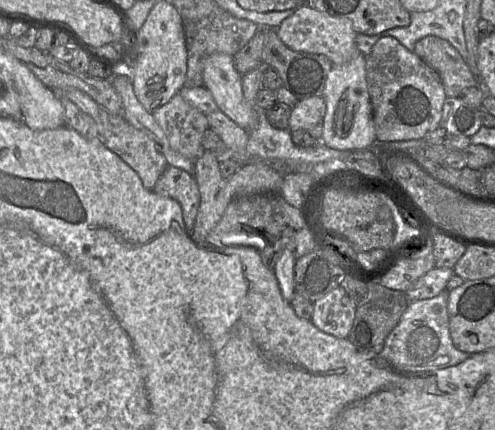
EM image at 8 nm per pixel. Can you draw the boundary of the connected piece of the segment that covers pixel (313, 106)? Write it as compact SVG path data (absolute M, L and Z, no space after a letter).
M322 96L299 100L291 109L288 130L304 130L321 141L326 104Z

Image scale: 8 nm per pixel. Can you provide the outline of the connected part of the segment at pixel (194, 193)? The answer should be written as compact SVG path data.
M169 165L158 178L152 191L176 200L181 206L186 228L193 230L200 206L200 191L192 174Z

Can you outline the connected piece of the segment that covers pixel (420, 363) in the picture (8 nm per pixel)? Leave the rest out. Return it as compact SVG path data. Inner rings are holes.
M443 290L434 298L410 302L400 321L385 339L379 353L396 371L421 373L455 366L471 354L458 350L451 339L447 310L449 292Z

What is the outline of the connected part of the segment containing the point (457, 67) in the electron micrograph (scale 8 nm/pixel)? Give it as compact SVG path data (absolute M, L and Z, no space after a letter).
M426 36L416 42L413 52L439 75L446 98L459 97L464 89L479 85L478 79L448 41Z

